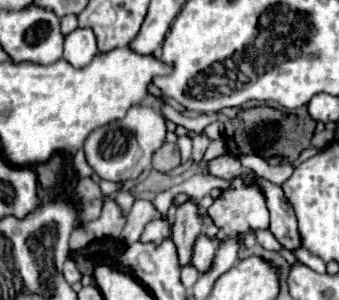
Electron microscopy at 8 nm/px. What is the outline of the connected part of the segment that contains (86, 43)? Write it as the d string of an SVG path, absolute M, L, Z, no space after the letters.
M77 28L65 38L65 54L63 54L63 58L71 66L83 68L93 60L95 54L97 54L97 42L95 42L95 36L93 36L91 30Z

